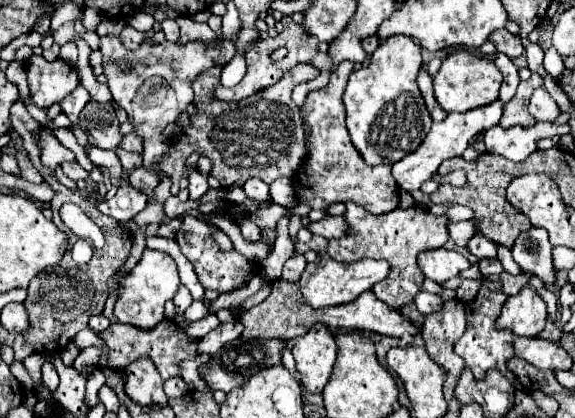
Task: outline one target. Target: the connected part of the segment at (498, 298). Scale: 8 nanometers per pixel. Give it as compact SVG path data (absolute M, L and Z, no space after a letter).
M481 287L477 299L471 305L465 305L467 329L465 329L465 335L455 341L455 353L465 361L465 365L471 369L471 373L477 379L483 379L489 369L499 369L507 379L509 379L509 375L513 375L507 369L507 359L511 359L515 355L513 353L513 333L511 331L499 331L495 327L495 321L501 313L505 299L507 297L503 293L495 293L495 291L489 291L487 287Z

